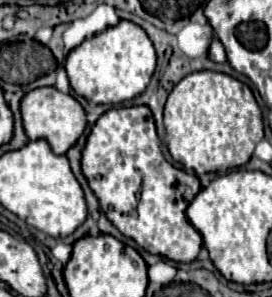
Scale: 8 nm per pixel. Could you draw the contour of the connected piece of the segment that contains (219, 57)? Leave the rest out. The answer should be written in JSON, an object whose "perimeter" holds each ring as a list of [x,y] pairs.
{"perimeter":[[[213,39],[211,45],[209,45],[209,59],[215,61],[215,63],[223,63],[225,61],[225,49],[221,47],[221,43],[217,39]]]}

